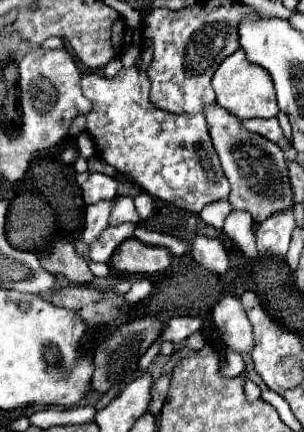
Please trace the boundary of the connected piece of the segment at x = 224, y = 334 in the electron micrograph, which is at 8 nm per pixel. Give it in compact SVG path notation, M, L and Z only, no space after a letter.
M221 296L211 306L211 318L227 348L239 352L241 356L251 356L255 340L251 332L251 324L245 316L245 310L235 296Z

